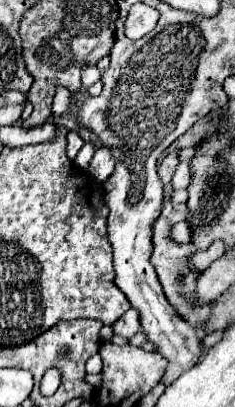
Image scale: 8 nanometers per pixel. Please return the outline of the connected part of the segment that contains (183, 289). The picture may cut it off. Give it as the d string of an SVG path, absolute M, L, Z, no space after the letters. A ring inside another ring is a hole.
M181 150L169 152L169 154L161 160L161 164L159 164L159 176L161 176L163 184L165 184L165 204L163 204L163 214L159 216L159 220L157 220L155 226L153 226L153 246L155 246L155 248L153 248L151 264L153 264L155 270L157 270L159 282L161 282L161 286L163 286L163 292L165 292L169 304L175 308L175 312L177 312L187 324L191 324L193 328L199 328L199 326L203 326L203 324L209 322L211 312L213 312L213 302L211 302L211 304L199 304L197 298L195 298L195 286L197 286L197 280L199 280L201 272L189 266L189 258L191 258L193 254L197 254L197 246L193 246L193 244L179 244L179 242L175 242L175 240L171 238L171 228L173 228L173 224L177 224L179 220L187 220L187 214L189 214L187 204L173 204L173 202L171 202L171 196L173 196L171 178L173 178L177 166L179 166L179 152L181 152Z

